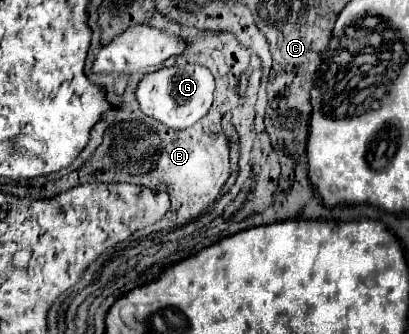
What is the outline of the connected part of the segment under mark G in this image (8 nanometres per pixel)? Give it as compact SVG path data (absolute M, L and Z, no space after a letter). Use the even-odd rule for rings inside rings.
M194 64L168 66L150 72L140 80L136 88L136 102L146 116L162 122L168 128L184 130L194 122L198 122L210 110L212 92L214 92L214 78L208 68Z

